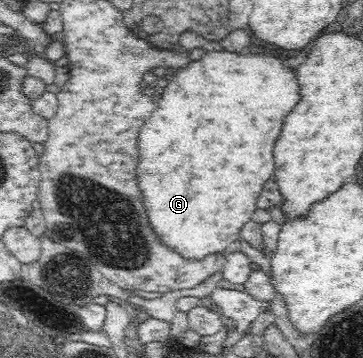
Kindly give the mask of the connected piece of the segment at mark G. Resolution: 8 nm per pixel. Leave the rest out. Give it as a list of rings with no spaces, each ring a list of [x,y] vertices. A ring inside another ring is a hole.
[[[225,50],[205,51],[203,55],[190,59],[189,63],[175,70],[175,73],[168,77],[167,86],[164,87],[163,93],[160,94],[161,99],[157,101],[157,109],[149,114],[149,117],[139,129],[139,147],[141,147],[139,155],[141,157],[139,157],[139,163],[136,167],[139,188],[143,192],[145,211],[154,231],[168,247],[173,247],[184,257],[203,259],[209,253],[223,253],[223,251],[227,251],[227,247],[231,243],[240,241],[239,231],[241,231],[241,225],[255,211],[253,199],[256,201],[257,191],[261,191],[261,183],[269,175],[273,175],[273,147],[275,147],[275,141],[277,141],[277,137],[281,133],[281,123],[283,123],[285,115],[300,100],[300,85],[297,81],[296,69],[287,67],[283,63],[283,59],[279,59],[277,55],[271,55],[271,53],[239,53],[239,51]]]

